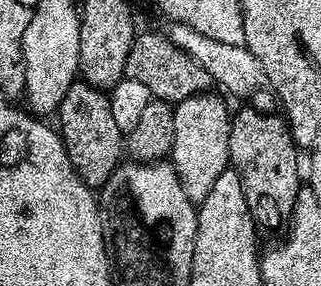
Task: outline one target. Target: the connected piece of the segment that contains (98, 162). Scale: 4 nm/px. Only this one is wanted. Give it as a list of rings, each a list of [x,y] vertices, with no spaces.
[[[77,79],[64,92],[58,110],[58,132],[70,155],[70,163],[89,187],[103,187],[116,166],[121,164],[123,157],[120,156],[125,156],[126,153],[126,135],[114,120],[108,98],[109,94],[105,90],[95,89],[83,79]]]

